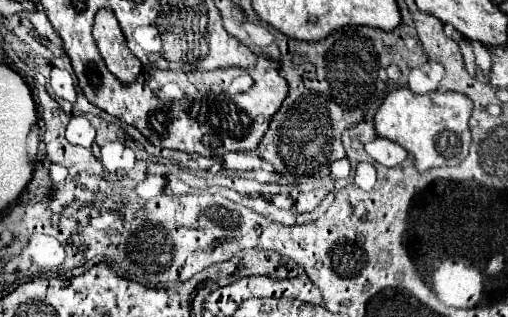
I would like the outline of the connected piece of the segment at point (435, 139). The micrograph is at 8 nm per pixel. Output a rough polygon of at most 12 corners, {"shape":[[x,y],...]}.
{"shape":[[390,91],[376,133],[418,171],[458,165],[472,101],[458,91]]}

